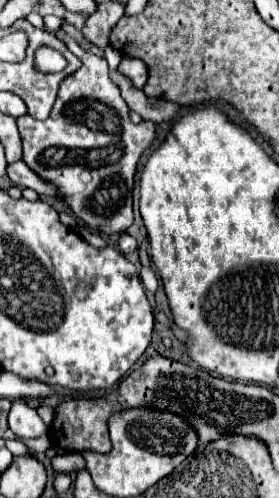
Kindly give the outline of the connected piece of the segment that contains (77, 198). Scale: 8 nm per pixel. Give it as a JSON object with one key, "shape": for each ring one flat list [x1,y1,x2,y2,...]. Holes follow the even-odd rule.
{"shape":[[59,31,57,37,63,39,79,59,83,59,83,65,61,81,57,101,45,121,33,119,31,115,17,119,23,141,23,161,59,189,61,201,85,225,109,235,123,233,133,225,133,185,137,163,155,141,157,127,155,123,133,125,129,121,127,103,109,77,105,57,83,51,77,41,69,39,63,31],[103,105,113,109,119,117,119,133,93,131,87,127,89,123,101,123]]}

